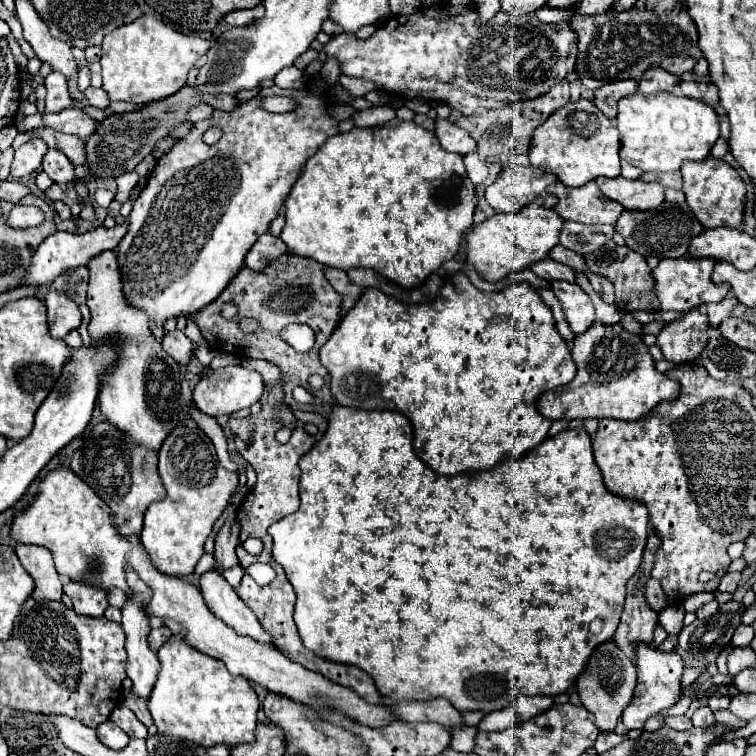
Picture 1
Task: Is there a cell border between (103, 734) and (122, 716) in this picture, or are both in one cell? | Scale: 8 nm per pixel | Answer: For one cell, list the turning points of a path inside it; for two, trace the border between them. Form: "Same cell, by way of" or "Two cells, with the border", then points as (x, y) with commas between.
Two cells, with the border (110, 720), (116, 723), (116, 725), (118, 725), (118, 727), (120, 727), (120, 729), (122, 729), (124, 733), (127, 733), (131, 738)

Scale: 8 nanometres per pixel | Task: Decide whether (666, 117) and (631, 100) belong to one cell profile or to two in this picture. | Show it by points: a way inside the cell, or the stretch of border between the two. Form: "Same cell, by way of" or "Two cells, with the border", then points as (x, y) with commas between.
Same cell, by way of (666, 115)

